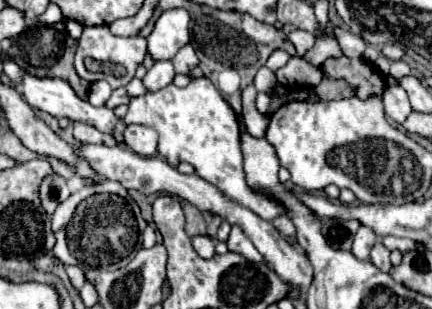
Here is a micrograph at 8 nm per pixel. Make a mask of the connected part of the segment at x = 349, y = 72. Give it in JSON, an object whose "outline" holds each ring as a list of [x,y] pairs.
{"outline":[[[342,55],[338,59],[328,59],[322,67],[332,79],[346,79],[356,89],[356,95],[362,99],[374,93],[380,95],[384,91],[384,79],[372,63],[362,63]]]}

